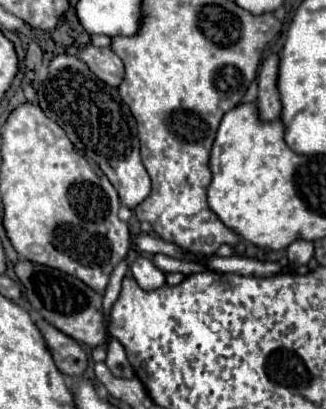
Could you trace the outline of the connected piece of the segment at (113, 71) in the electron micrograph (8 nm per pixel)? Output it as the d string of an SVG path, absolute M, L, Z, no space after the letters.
M84 47L80 51L80 59L92 69L92 73L96 73L96 77L100 77L110 87L120 87L120 83L124 81L124 65L110 47Z

